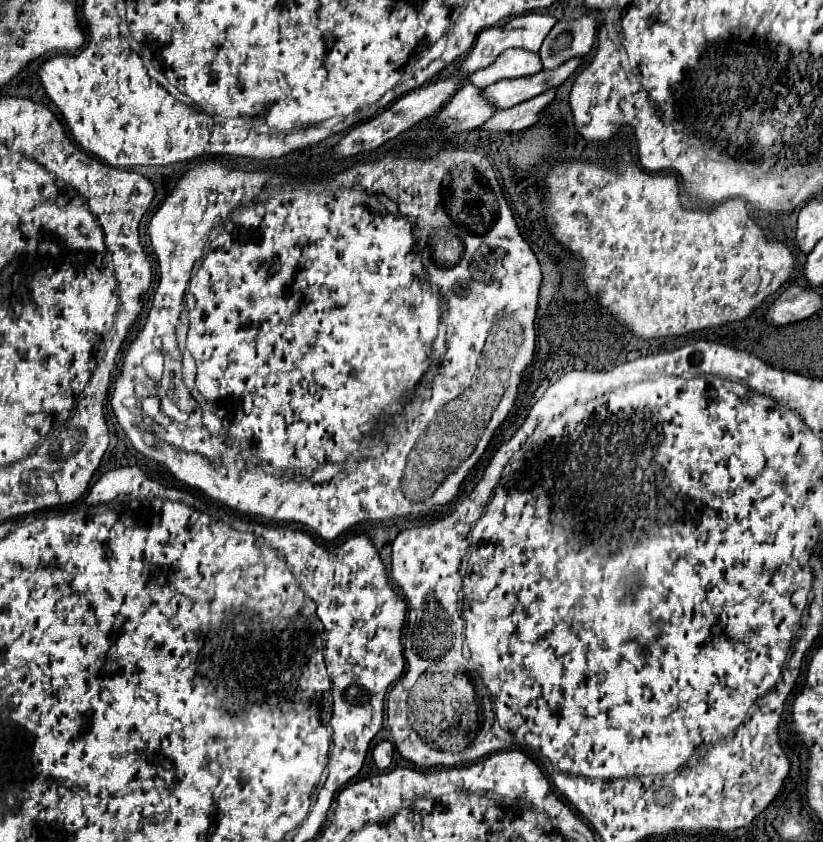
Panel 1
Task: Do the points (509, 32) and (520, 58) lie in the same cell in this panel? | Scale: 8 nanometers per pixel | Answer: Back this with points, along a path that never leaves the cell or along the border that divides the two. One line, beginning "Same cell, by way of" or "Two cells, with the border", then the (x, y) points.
Two cells, with the border (471, 74), (493, 65), (494, 61), (506, 49), (520, 48), (526, 49), (526, 51), (539, 52)

